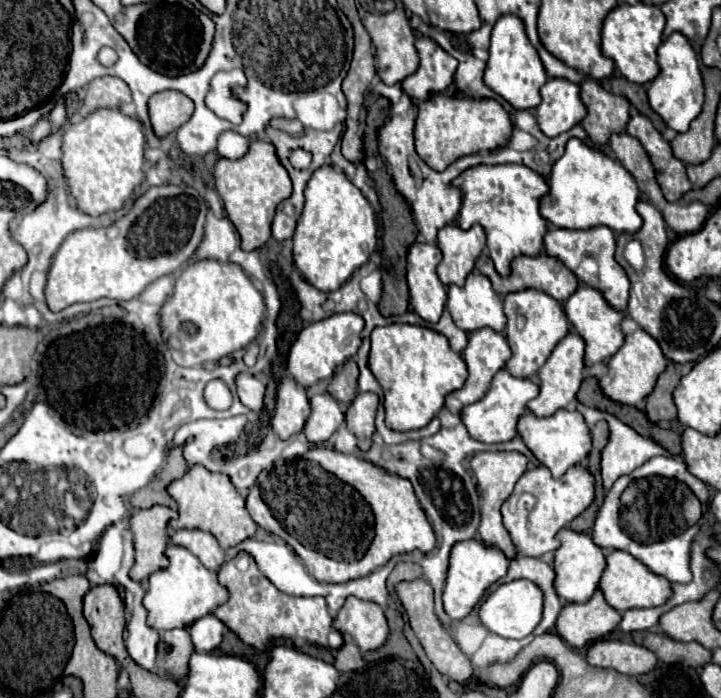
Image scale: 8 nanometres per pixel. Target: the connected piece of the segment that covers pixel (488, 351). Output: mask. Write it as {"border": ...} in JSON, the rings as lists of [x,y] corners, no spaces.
{"border":[[[481,328],[481,330],[473,332],[473,334],[469,336],[469,344],[467,344],[467,348],[465,348],[465,352],[463,352],[463,360],[465,360],[465,364],[467,364],[467,368],[469,368],[469,378],[467,378],[467,382],[465,382],[465,386],[463,386],[461,390],[451,392],[451,394],[445,398],[445,406],[447,406],[453,414],[461,414],[465,406],[479,402],[479,400],[487,394],[493,376],[495,376],[501,368],[505,368],[505,364],[507,364],[509,358],[511,358],[511,350],[509,350],[507,338],[505,338],[503,334],[499,334],[499,332],[491,330],[491,328]]]}

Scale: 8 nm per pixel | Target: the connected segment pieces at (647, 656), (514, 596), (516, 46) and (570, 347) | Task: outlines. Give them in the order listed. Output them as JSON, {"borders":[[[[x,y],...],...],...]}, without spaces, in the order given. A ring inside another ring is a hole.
{"borders":[[[[621,640],[595,642],[587,652],[587,660],[593,666],[613,668],[627,676],[647,674],[657,664],[657,656],[653,652],[649,652],[639,644],[621,642]]],[[[513,580],[509,584],[499,586],[481,606],[479,610],[479,618],[481,624],[491,630],[493,634],[499,634],[503,638],[525,638],[529,636],[537,624],[541,622],[543,616],[543,592],[537,584],[533,584],[531,580]]],[[[515,14],[501,16],[495,22],[493,34],[491,34],[489,60],[485,68],[485,84],[489,84],[489,88],[493,88],[493,92],[505,98],[513,108],[527,110],[527,108],[535,108],[541,102],[539,90],[545,82],[547,82],[547,72],[543,68],[543,62],[537,50],[531,46],[525,34],[523,20]]],[[[569,332],[551,352],[549,360],[539,372],[539,382],[541,382],[541,394],[533,400],[527,402],[527,408],[537,414],[537,416],[553,416],[557,410],[567,408],[571,400],[575,400],[581,382],[585,380],[583,376],[585,370],[585,340],[577,332]]]]}

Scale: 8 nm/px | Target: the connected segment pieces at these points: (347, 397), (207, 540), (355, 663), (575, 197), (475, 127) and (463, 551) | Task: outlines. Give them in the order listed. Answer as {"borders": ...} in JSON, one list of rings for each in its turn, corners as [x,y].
{"borders":[[[[347,360],[345,368],[333,376],[333,380],[327,386],[327,392],[337,398],[339,402],[351,404],[355,400],[355,386],[357,386],[357,378],[359,378],[359,368],[355,364],[355,360]]],[[[177,530],[171,542],[193,552],[201,564],[209,570],[219,570],[225,562],[225,550],[217,544],[217,538],[203,530]]],[[[345,640],[345,644],[339,648],[339,654],[335,656],[335,668],[339,672],[351,672],[365,666],[365,660],[361,656],[359,646],[353,640]]],[[[571,138],[565,146],[565,154],[553,164],[549,186],[551,190],[541,198],[539,212],[557,228],[585,230],[593,226],[609,226],[613,232],[631,234],[641,228],[641,216],[635,210],[639,190],[633,176],[619,160],[609,158],[595,146],[587,146],[579,138]]],[[[435,94],[419,106],[415,122],[415,146],[417,154],[433,170],[445,170],[461,156],[475,154],[479,150],[501,148],[509,142],[513,124],[503,106],[491,98],[477,100],[473,96],[445,96]]],[[[467,540],[461,544],[455,544],[451,550],[451,560],[449,560],[449,572],[447,572],[447,582],[445,582],[445,592],[443,592],[443,606],[449,618],[461,620],[471,614],[471,610],[479,604],[479,600],[485,596],[485,592],[501,580],[507,574],[509,560],[505,554],[497,548],[489,548],[479,540]]]]}

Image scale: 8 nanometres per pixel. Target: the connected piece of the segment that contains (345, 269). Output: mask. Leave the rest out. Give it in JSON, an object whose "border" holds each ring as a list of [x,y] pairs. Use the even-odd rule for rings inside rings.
{"border":[[[321,166],[305,188],[305,208],[293,236],[293,258],[299,272],[317,290],[337,290],[351,274],[369,262],[377,246],[373,208],[361,190],[335,166]]]}

